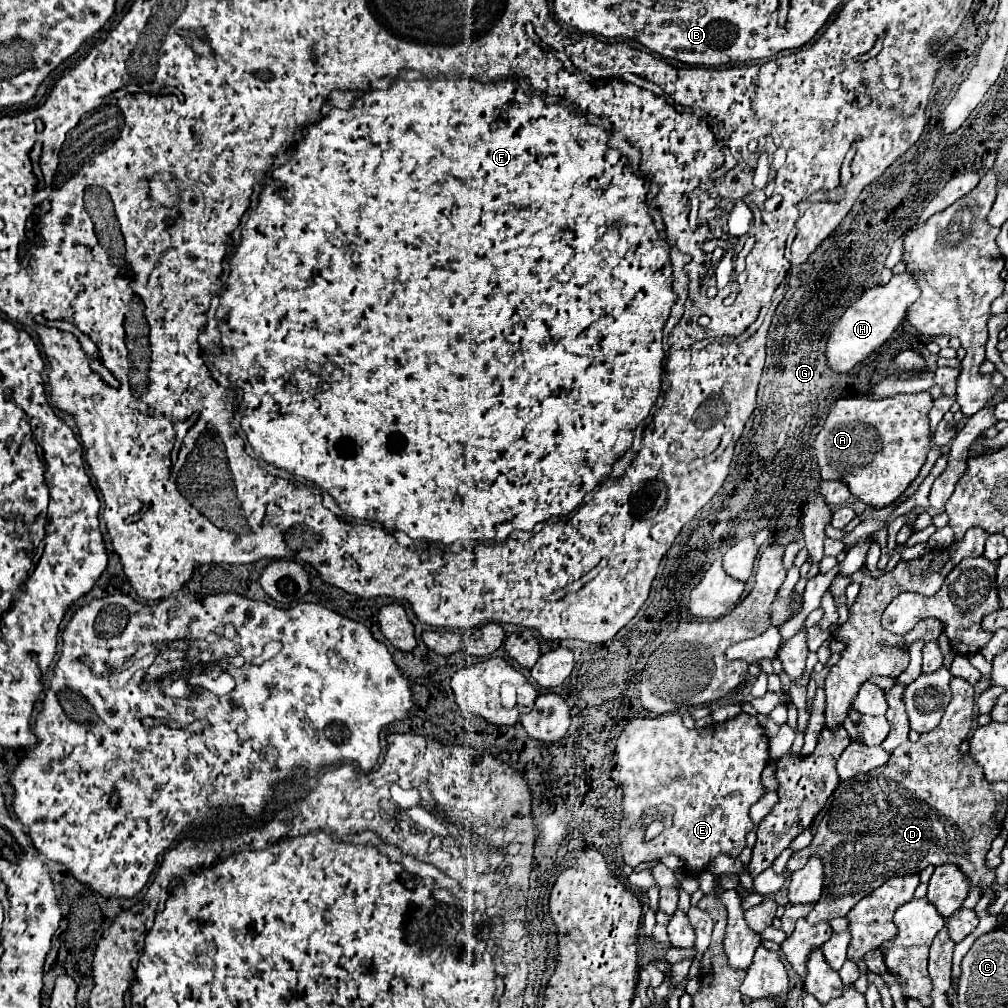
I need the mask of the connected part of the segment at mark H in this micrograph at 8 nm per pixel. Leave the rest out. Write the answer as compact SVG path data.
M908 270L898 276L892 276L892 280L886 286L874 286L868 292L864 292L862 298L842 314L840 322L834 326L834 330L826 340L824 354L826 354L828 368L836 374L846 374L850 372L850 366L864 362L894 334L898 324L906 316L906 308L912 302L916 302L918 296L920 296L918 284L914 282Z

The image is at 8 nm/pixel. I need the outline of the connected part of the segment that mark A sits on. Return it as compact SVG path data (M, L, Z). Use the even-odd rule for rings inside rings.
M928 392L896 394L880 400L870 400L868 394L836 400L814 444L820 480L842 480L868 508L880 510L892 504L926 462L930 450L928 412L932 402Z

